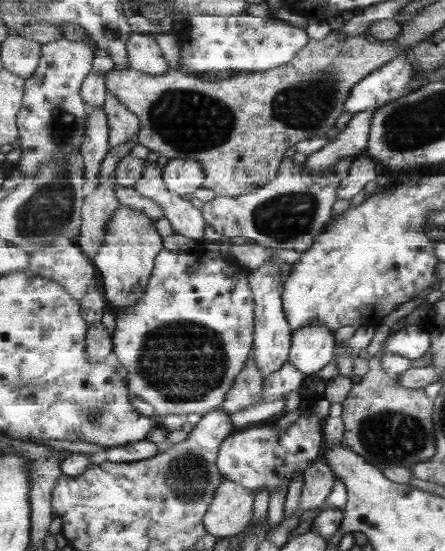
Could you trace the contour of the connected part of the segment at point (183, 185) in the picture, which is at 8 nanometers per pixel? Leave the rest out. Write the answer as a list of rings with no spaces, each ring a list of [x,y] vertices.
[[[170,159],[164,167],[167,187],[176,194],[195,194],[205,186],[206,173],[197,160]]]

